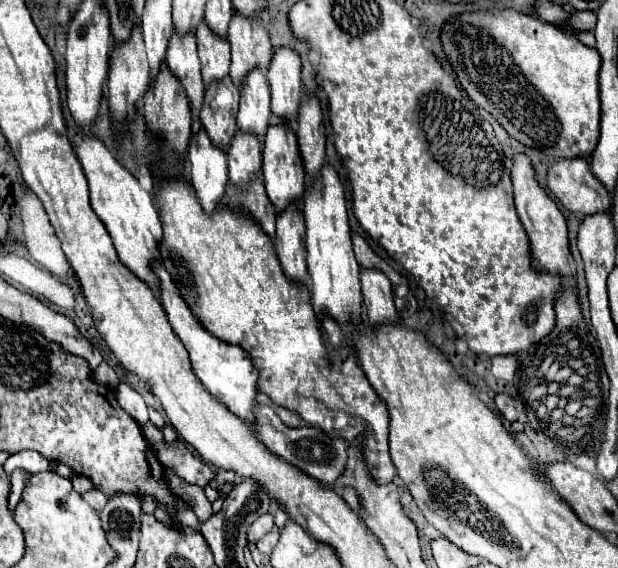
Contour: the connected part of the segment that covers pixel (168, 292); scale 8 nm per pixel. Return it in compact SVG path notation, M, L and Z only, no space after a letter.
M156 262L156 266L152 266L152 270L156 270L156 276L160 278L160 302L164 306L164 312L170 320L170 326L174 330L174 334L180 338L180 342L184 344L190 362L192 362L192 370L196 374L196 378L200 380L200 384L214 396L218 398L232 414L238 414L238 418L242 420L252 420L254 418L254 406L258 404L258 372L256 366L252 364L252 360L248 358L248 354L240 348L240 346L232 346L226 344L222 340L218 340L216 336L212 336L208 330L204 330L200 326L200 322L194 318L194 314L190 312L190 308L186 306L186 302L180 298L180 294L176 294L176 286L170 278L170 274L164 270L164 266L160 262Z

